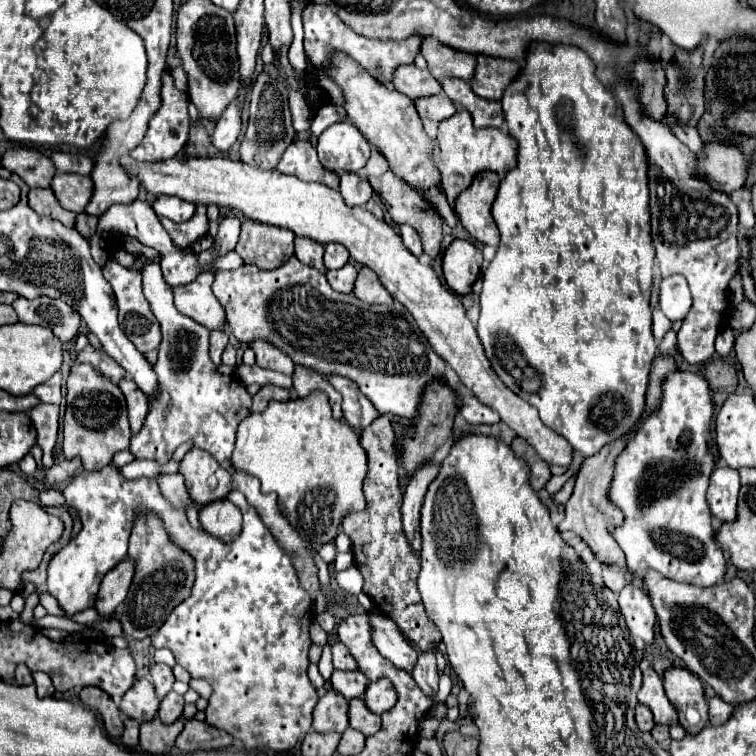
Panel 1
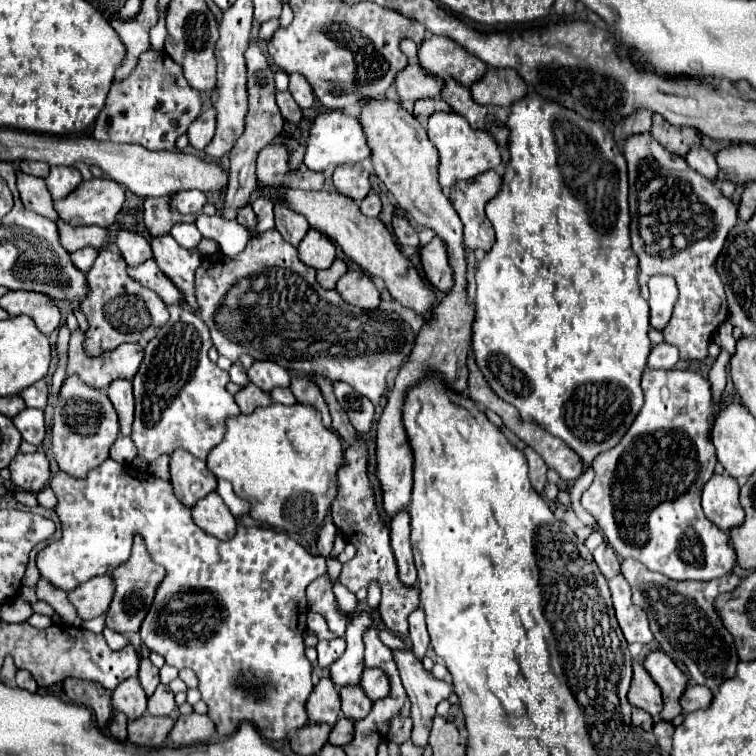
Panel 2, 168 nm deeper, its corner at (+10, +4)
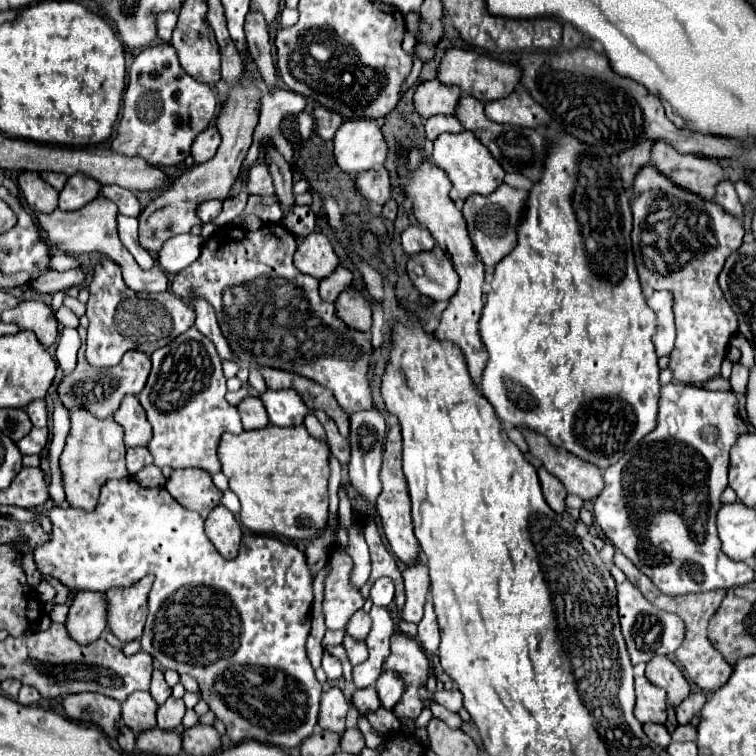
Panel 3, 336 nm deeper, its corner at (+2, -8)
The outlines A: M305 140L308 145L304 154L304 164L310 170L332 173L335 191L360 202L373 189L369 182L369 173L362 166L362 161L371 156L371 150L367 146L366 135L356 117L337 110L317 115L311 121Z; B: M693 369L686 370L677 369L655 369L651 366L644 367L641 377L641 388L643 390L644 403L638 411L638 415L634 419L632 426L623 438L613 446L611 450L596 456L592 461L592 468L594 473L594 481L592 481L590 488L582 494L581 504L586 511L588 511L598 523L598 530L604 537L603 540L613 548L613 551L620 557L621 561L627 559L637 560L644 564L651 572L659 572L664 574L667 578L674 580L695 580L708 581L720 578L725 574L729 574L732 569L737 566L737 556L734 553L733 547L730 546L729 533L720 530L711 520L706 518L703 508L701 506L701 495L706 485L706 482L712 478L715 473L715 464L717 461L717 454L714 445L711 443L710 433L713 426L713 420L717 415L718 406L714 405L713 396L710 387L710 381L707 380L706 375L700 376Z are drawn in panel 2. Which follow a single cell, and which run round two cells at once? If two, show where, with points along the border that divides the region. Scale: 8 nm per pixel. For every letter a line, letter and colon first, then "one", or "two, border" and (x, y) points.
A: two, border (361, 163), (340, 164), (330, 172)
B: one

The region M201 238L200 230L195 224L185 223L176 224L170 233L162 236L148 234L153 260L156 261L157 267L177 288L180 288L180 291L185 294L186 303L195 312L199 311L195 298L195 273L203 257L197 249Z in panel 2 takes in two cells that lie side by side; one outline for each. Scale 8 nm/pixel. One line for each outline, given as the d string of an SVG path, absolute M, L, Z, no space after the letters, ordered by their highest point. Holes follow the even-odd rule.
M178 223L172 227L170 235L174 237L179 246L186 249L197 248L201 241L201 233L195 224Z
M170 233L162 236L148 234L148 239L157 267L185 294L188 306L195 312L199 311L195 298L195 273L202 254L197 248L179 246Z

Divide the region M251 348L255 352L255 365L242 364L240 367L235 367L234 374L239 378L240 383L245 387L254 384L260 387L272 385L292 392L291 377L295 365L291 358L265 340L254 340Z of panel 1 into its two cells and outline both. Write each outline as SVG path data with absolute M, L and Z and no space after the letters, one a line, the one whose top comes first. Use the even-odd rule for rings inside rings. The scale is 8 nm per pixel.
M254 340L251 348L255 352L255 365L292 377L295 365L291 358L286 356L286 353L281 352L280 349L265 340Z
M244 365L235 367L235 376L239 378L243 386L248 387L254 384L257 386L276 386L293 391L293 380L290 376L275 372L274 370L266 370L257 365Z

